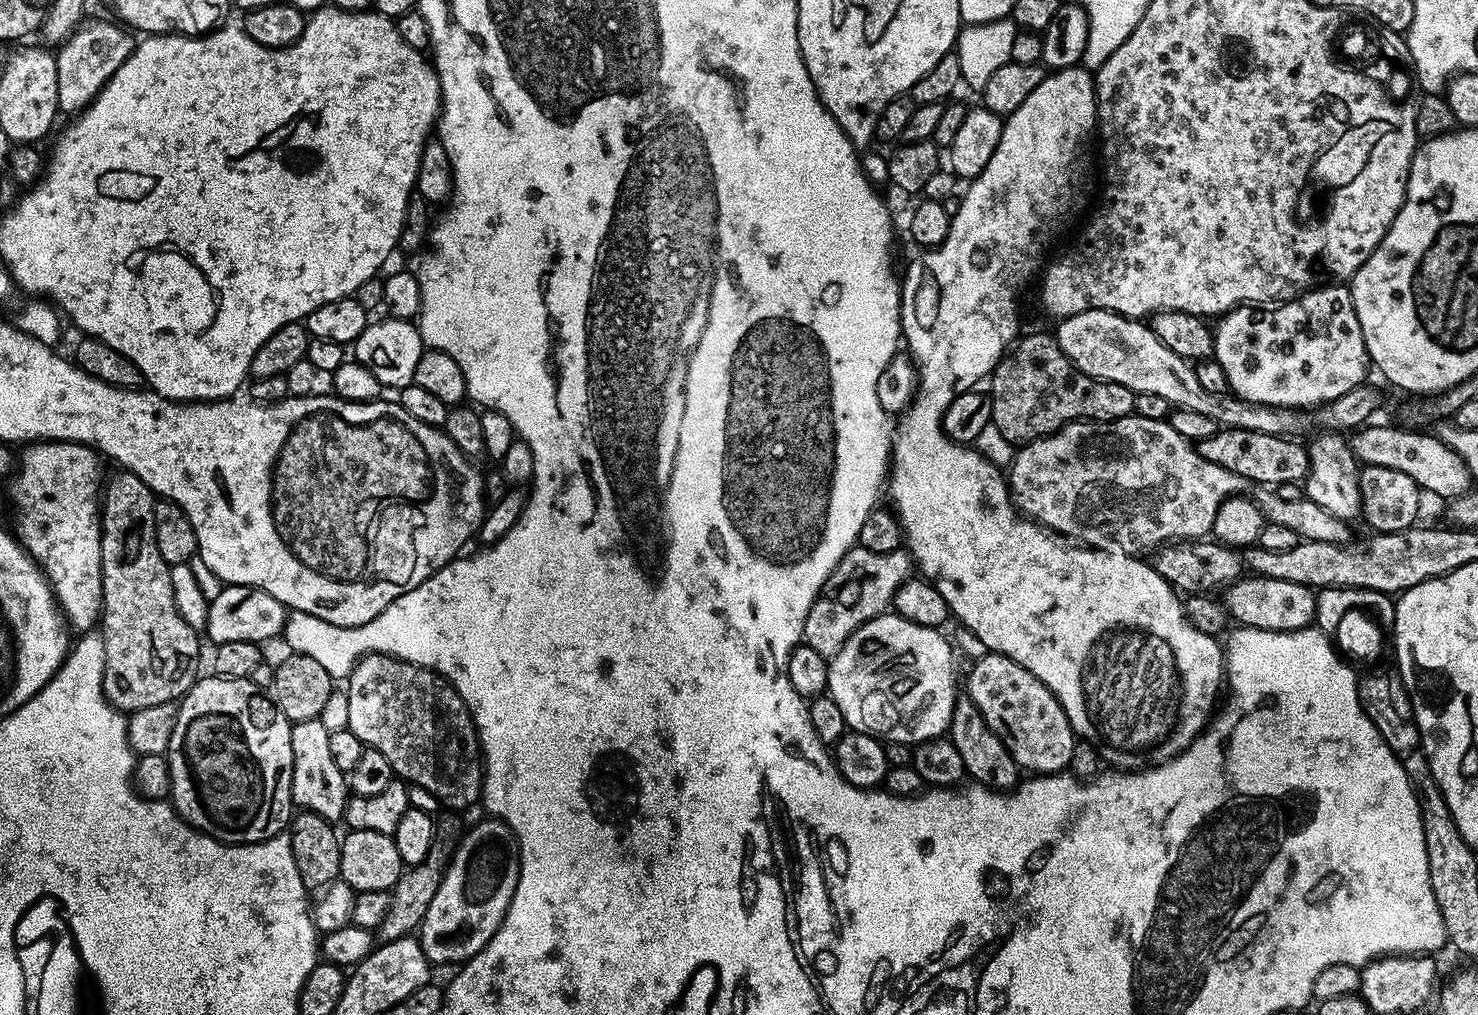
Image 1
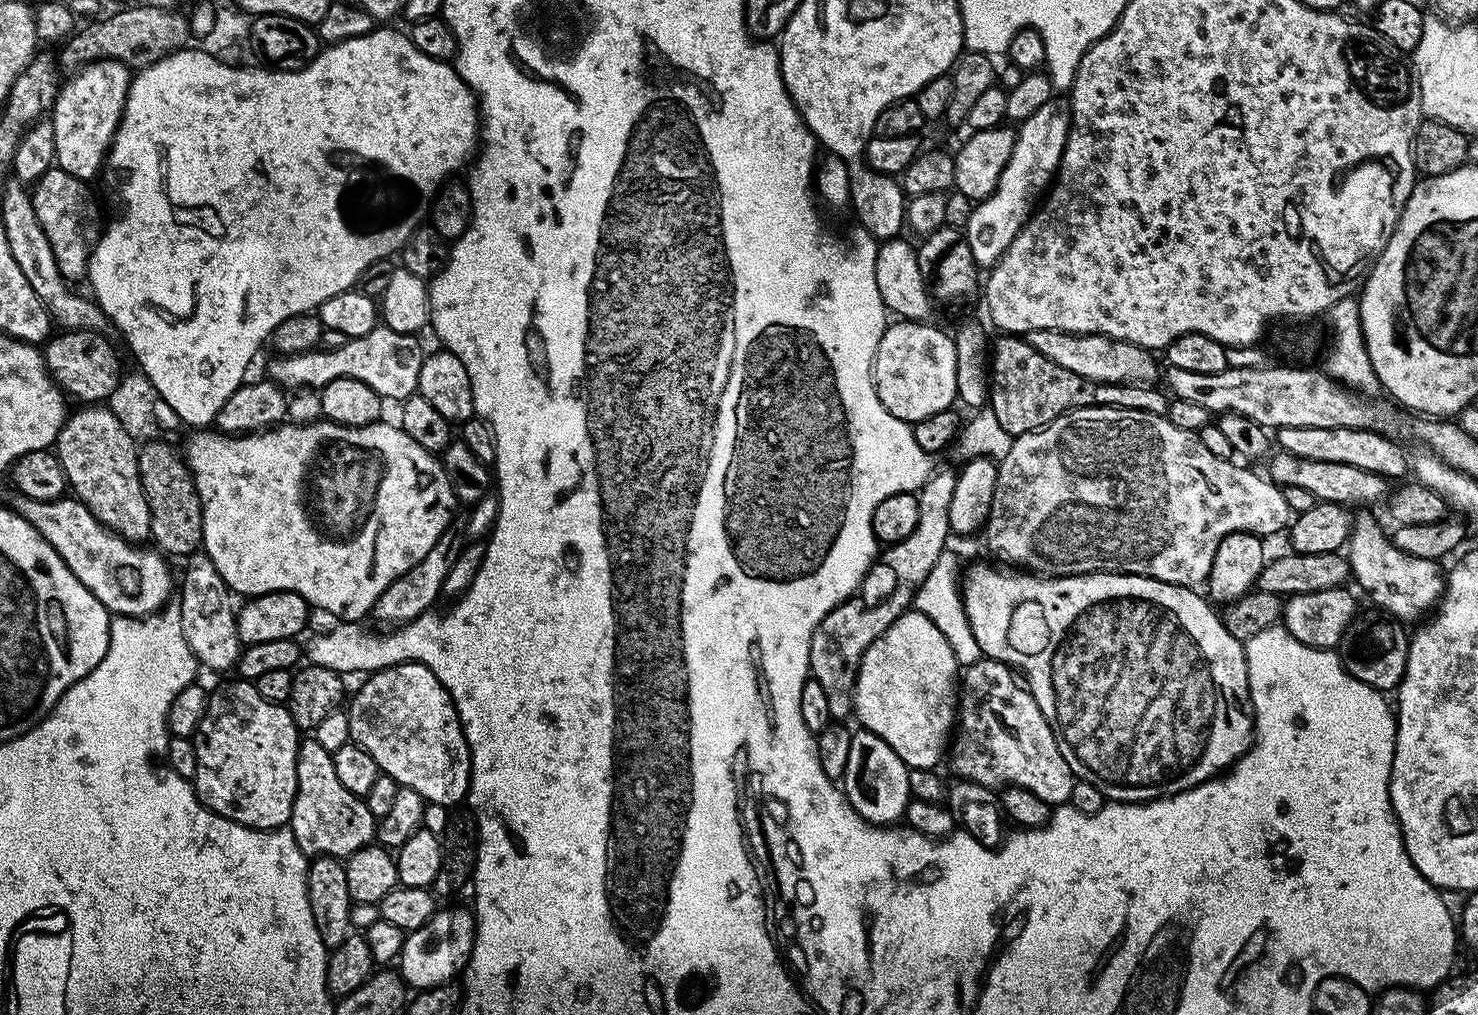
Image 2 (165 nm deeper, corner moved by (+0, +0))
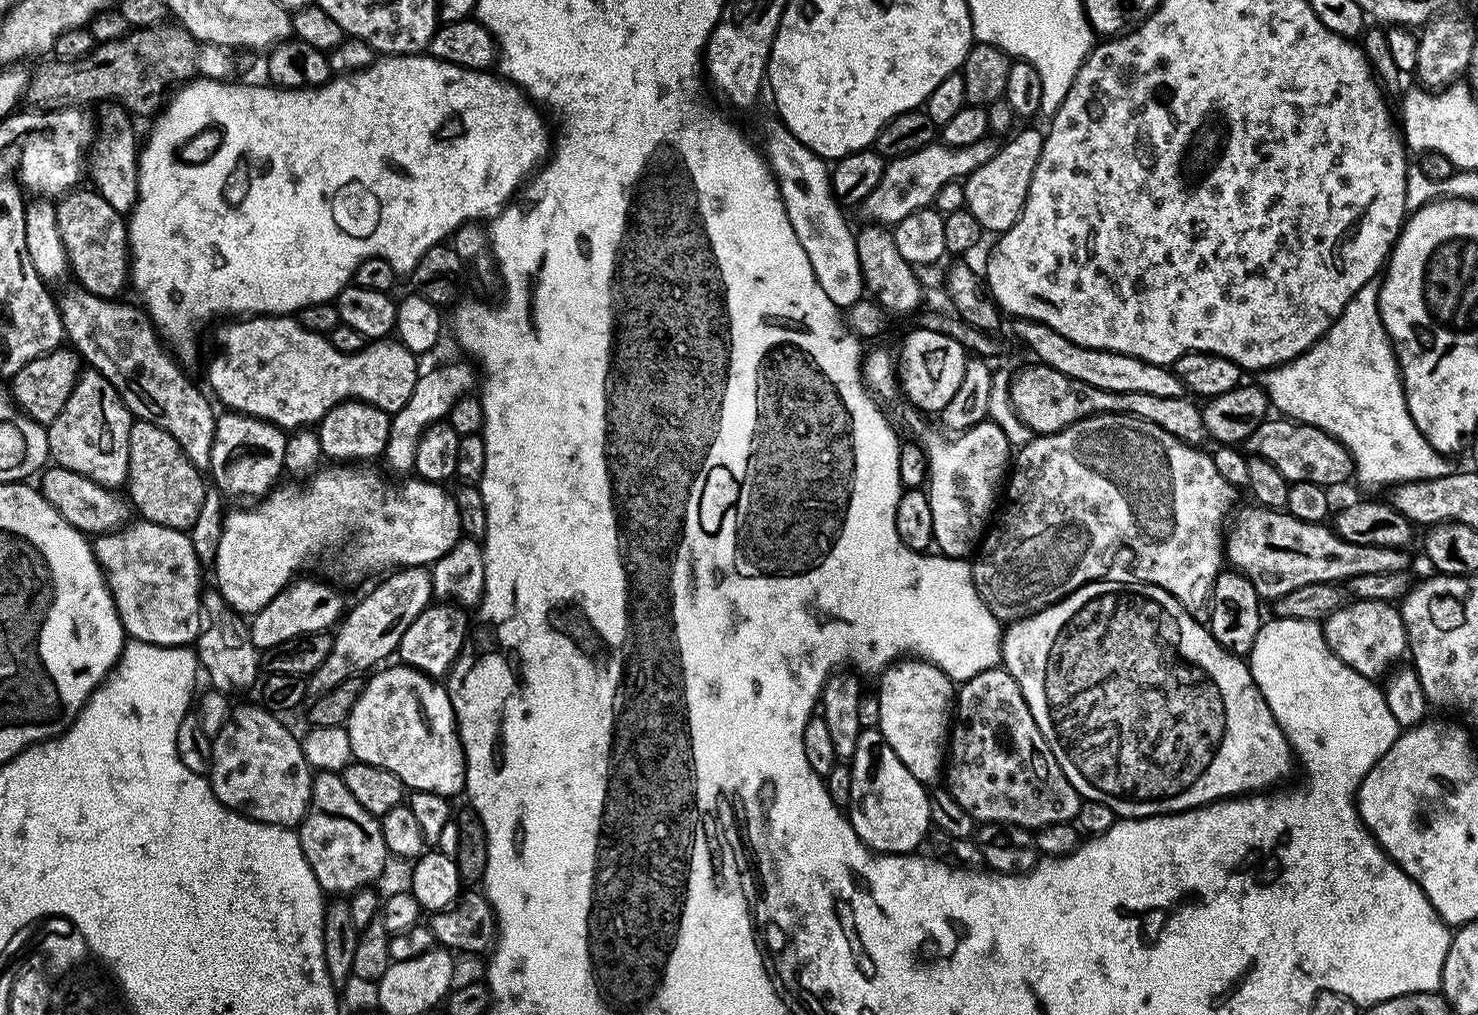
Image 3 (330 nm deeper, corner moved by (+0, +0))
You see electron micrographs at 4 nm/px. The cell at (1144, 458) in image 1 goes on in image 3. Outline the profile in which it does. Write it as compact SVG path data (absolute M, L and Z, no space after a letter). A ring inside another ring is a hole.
M1103 412L1100 416L1087 416L1085 420L1074 422L1060 432L1052 432L1048 436L1033 435L1032 441L1029 444L1023 444L1015 453L1014 463L1006 480L1006 495L998 512L1000 524L993 523L989 527L971 561L972 581L976 583L976 592L980 600L986 602L988 609L1001 622L1025 620L1028 616L1041 612L1046 606L1066 598L1084 584L1091 584L1094 580L1106 580L1115 577L1118 573L1118 579L1122 582L1130 582L1134 579L1140 584L1153 584L1166 590L1195 620L1207 621L1212 587L1226 560L1226 521L1233 509L1237 507L1238 488L1237 485L1226 482L1222 474L1218 474L1211 455L1207 451L1205 453L1200 451L1204 450L1191 444L1183 444L1181 440L1174 438L1174 434L1162 430L1162 426L1154 426L1154 422L1146 418L1127 416L1124 412Z

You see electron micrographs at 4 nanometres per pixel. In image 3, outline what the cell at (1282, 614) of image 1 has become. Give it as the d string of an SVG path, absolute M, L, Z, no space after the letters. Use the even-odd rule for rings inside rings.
M1353 599L1345 603L1343 608L1334 610L1334 614L1327 616L1322 621L1322 627L1324 641L1335 656L1358 674L1369 678L1377 678L1376 676L1382 675L1384 671L1387 673L1393 666L1399 665L1399 660L1403 656L1405 659L1408 652L1408 635L1399 607L1387 600Z

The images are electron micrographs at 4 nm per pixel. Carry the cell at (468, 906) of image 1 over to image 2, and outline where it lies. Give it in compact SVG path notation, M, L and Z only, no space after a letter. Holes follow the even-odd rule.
M456 908L453 912L437 911L426 926L407 933L400 951L398 971L404 978L405 985L412 990L433 988L447 984L452 976L467 965L472 953L472 940L476 937L476 917L471 911Z

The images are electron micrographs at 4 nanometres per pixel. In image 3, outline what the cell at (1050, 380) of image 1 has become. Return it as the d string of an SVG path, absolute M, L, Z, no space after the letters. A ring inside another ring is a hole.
M1032 362L1029 368L1022 369L1017 376L1013 375L1008 393L1018 418L1022 418L1024 425L1033 434L1048 436L1074 422L1085 420L1087 416L1100 416L1103 412L1124 412L1127 416L1146 418L1154 422L1154 426L1162 426L1162 430L1174 434L1174 438L1183 444L1200 446L1208 440L1208 431L1200 413L1201 405L1184 396L1158 398L1154 394L1122 394L1098 390L1098 386L1086 386L1086 382L1078 382L1078 378L1066 378L1066 374L1058 374L1058 370L1039 362Z

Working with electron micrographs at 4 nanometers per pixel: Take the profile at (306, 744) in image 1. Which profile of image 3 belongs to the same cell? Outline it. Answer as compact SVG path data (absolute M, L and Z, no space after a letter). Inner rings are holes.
M339 772L313 775L312 797L304 821L298 826L298 835L302 854L306 854L310 870L314 870L314 878L318 878L321 889L328 894L351 894L375 885L375 880L384 872L384 863L390 860L380 820L358 806Z

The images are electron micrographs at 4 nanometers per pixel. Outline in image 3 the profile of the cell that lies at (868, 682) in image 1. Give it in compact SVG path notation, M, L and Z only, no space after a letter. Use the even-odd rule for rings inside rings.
M901 658L883 672L880 680L880 733L890 742L894 754L925 786L941 783L946 768L950 725L954 720L954 682L928 660Z

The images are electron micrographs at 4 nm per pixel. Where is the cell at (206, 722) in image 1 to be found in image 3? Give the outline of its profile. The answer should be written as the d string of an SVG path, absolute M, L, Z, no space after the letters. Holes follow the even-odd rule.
M237 703L226 726L212 737L212 769L207 779L218 802L232 811L259 824L295 829L308 812L314 772L302 754L298 736L280 720L259 703Z

